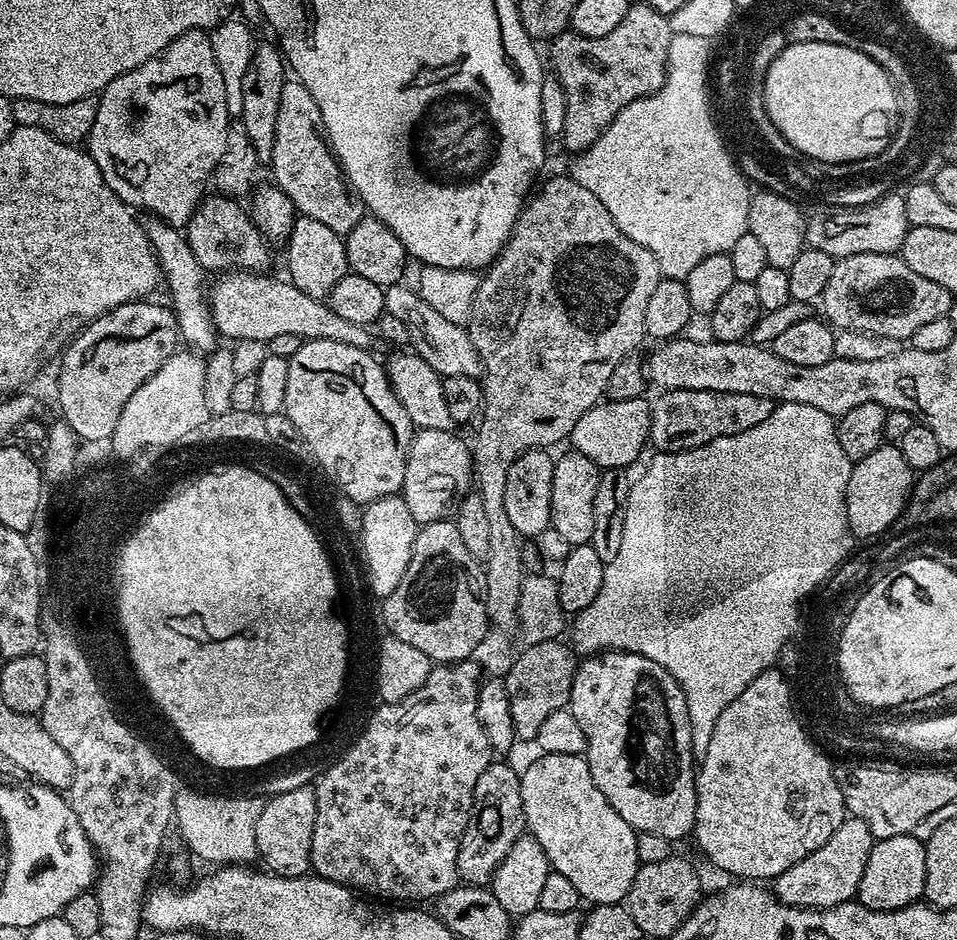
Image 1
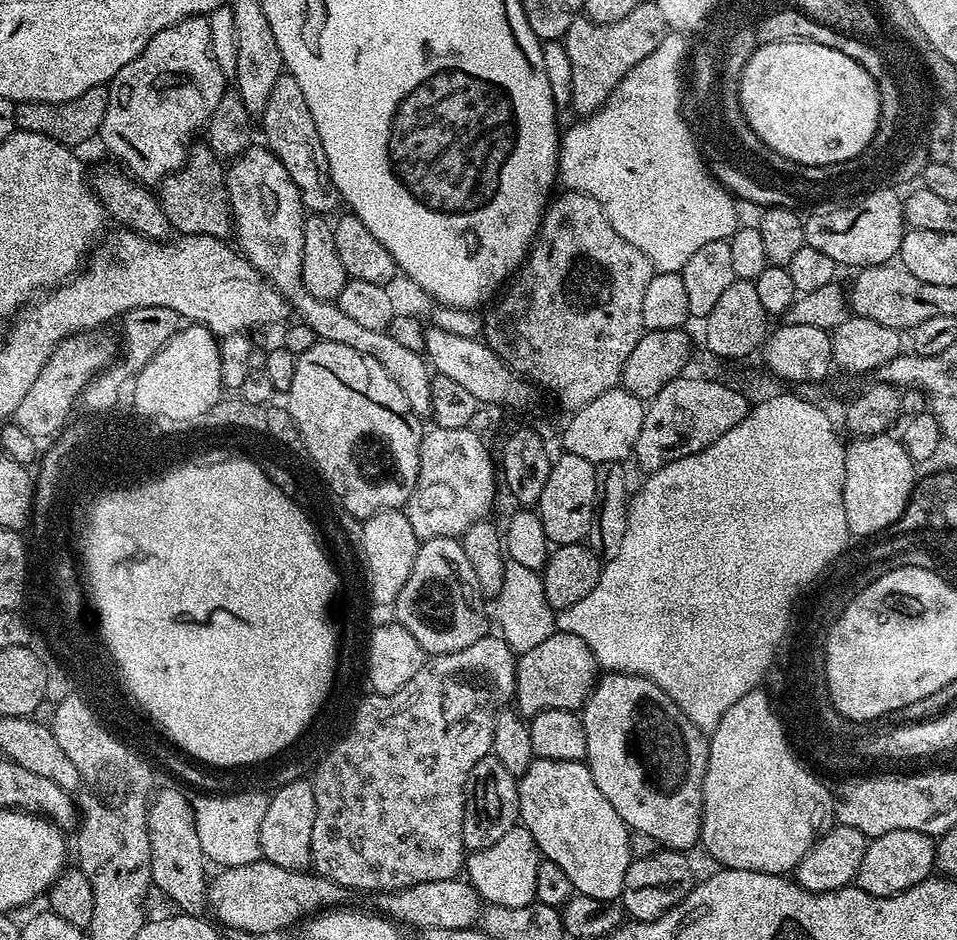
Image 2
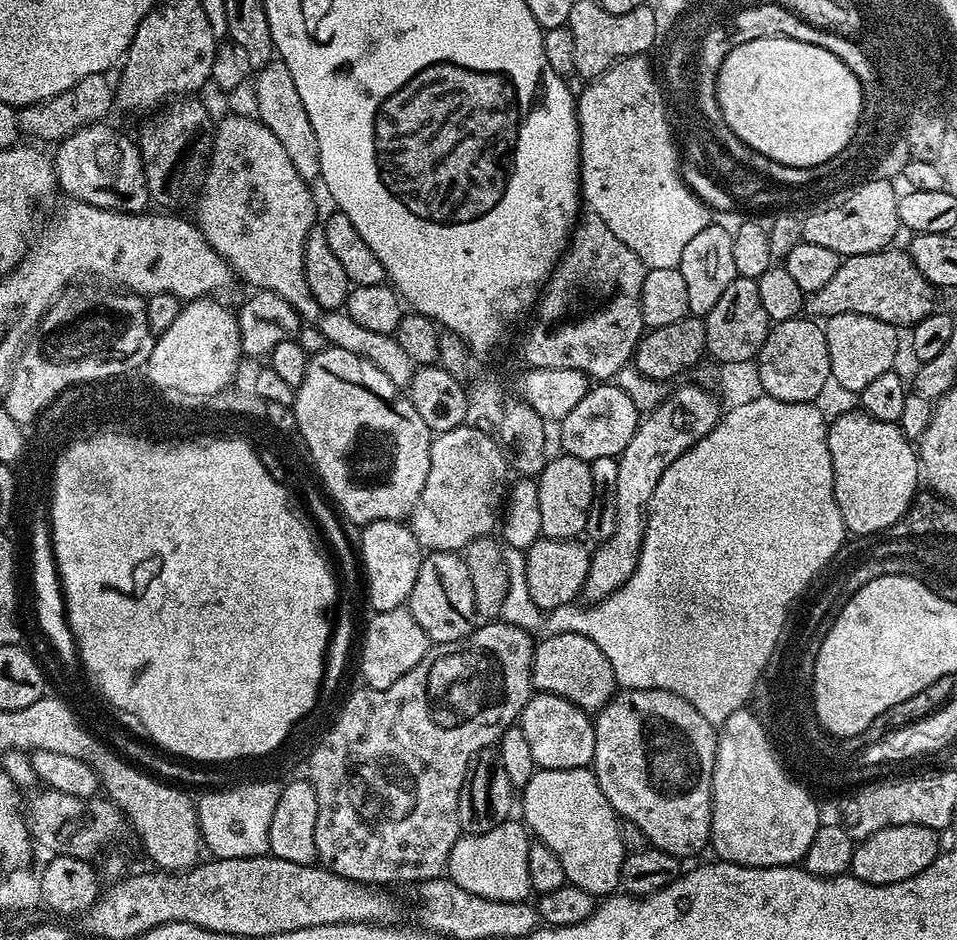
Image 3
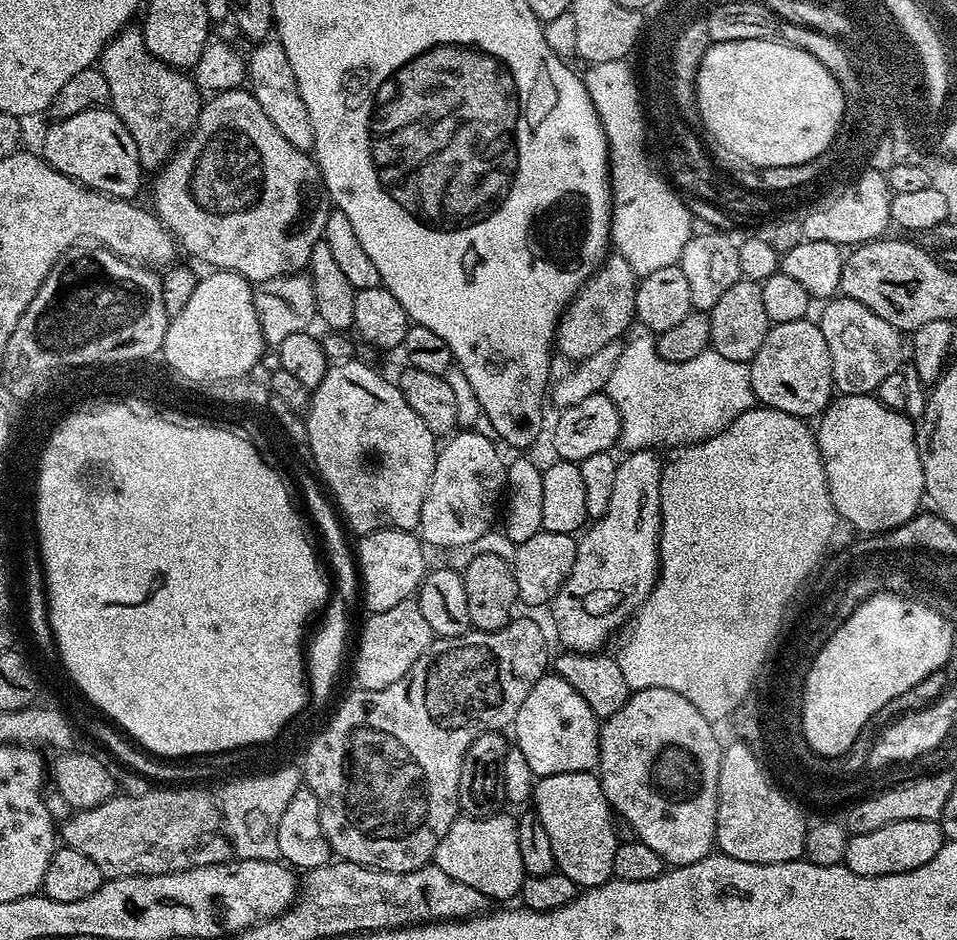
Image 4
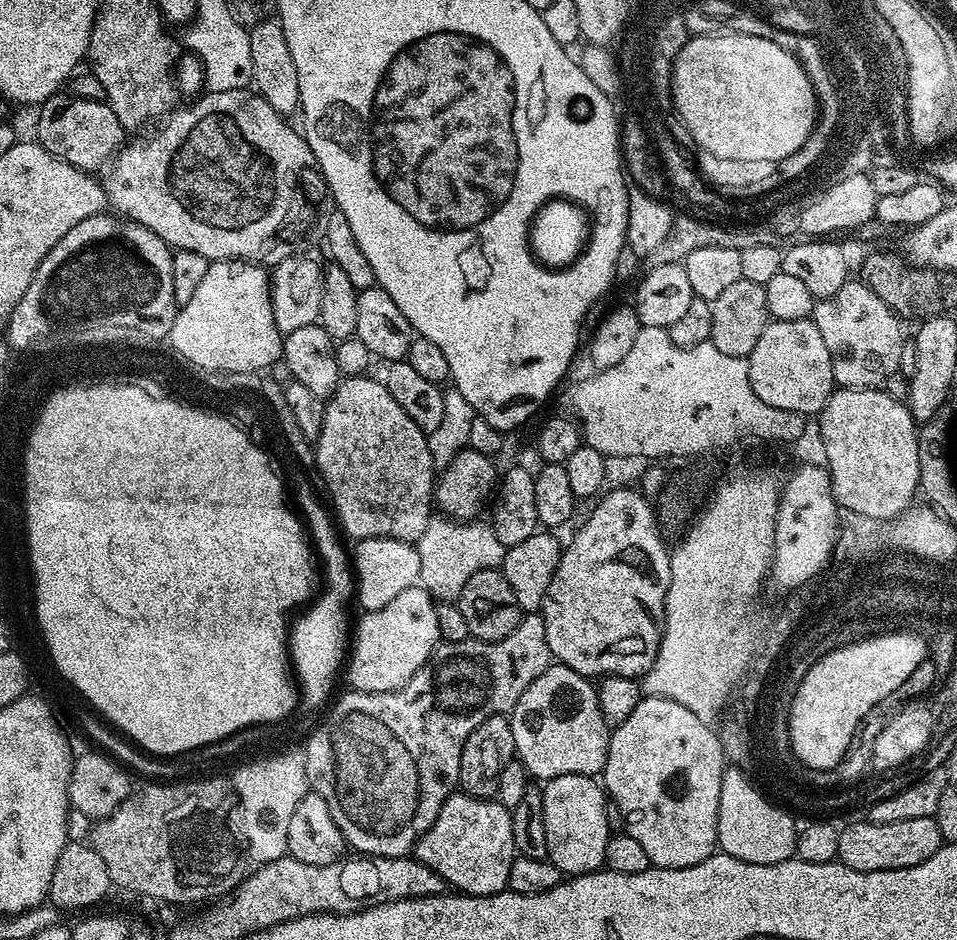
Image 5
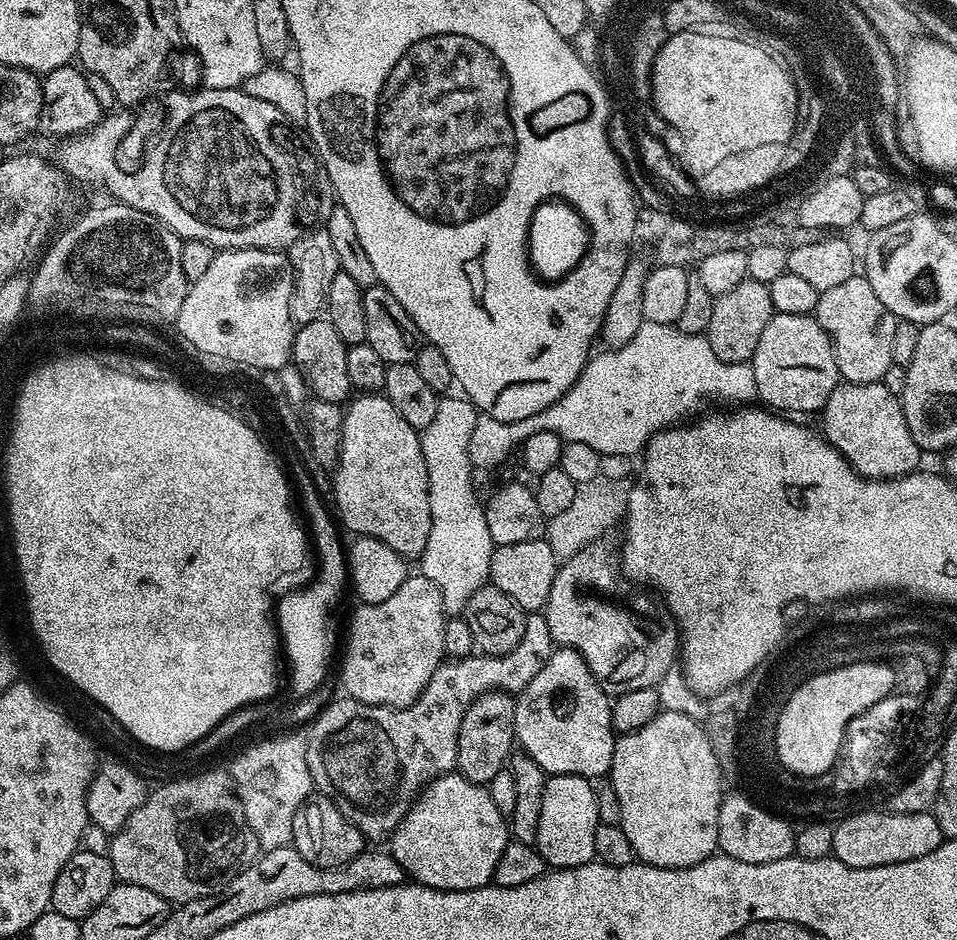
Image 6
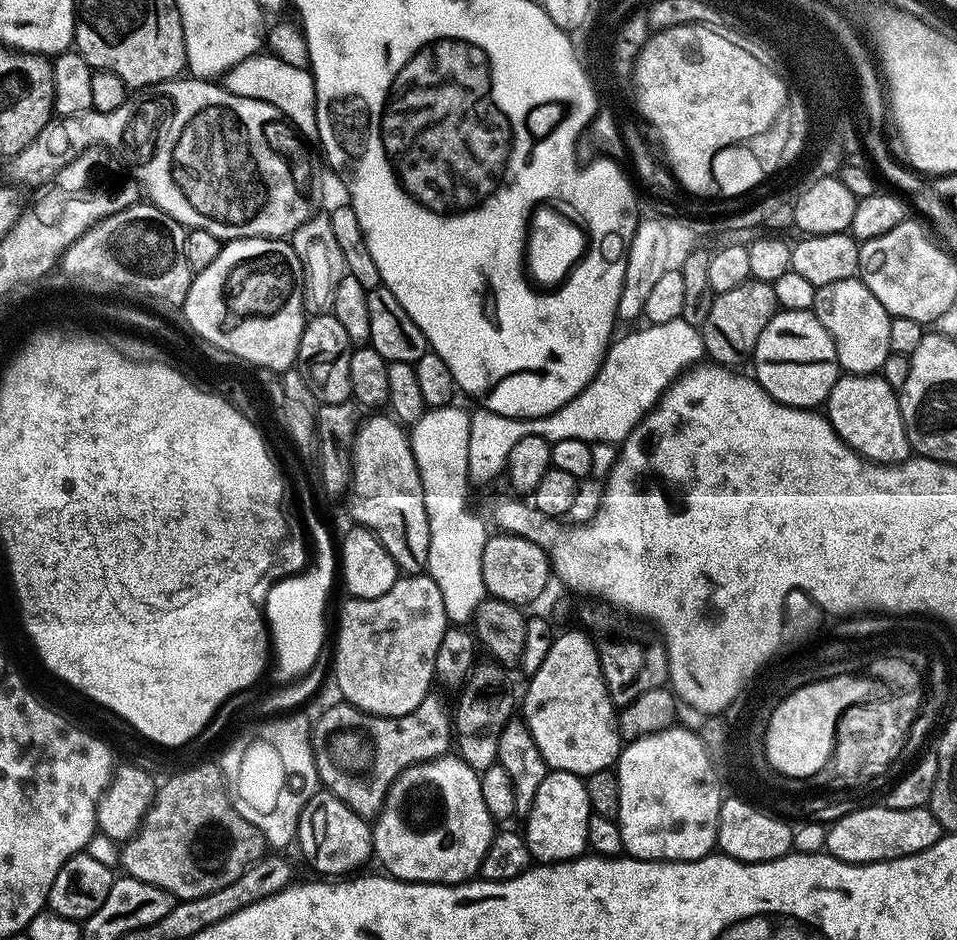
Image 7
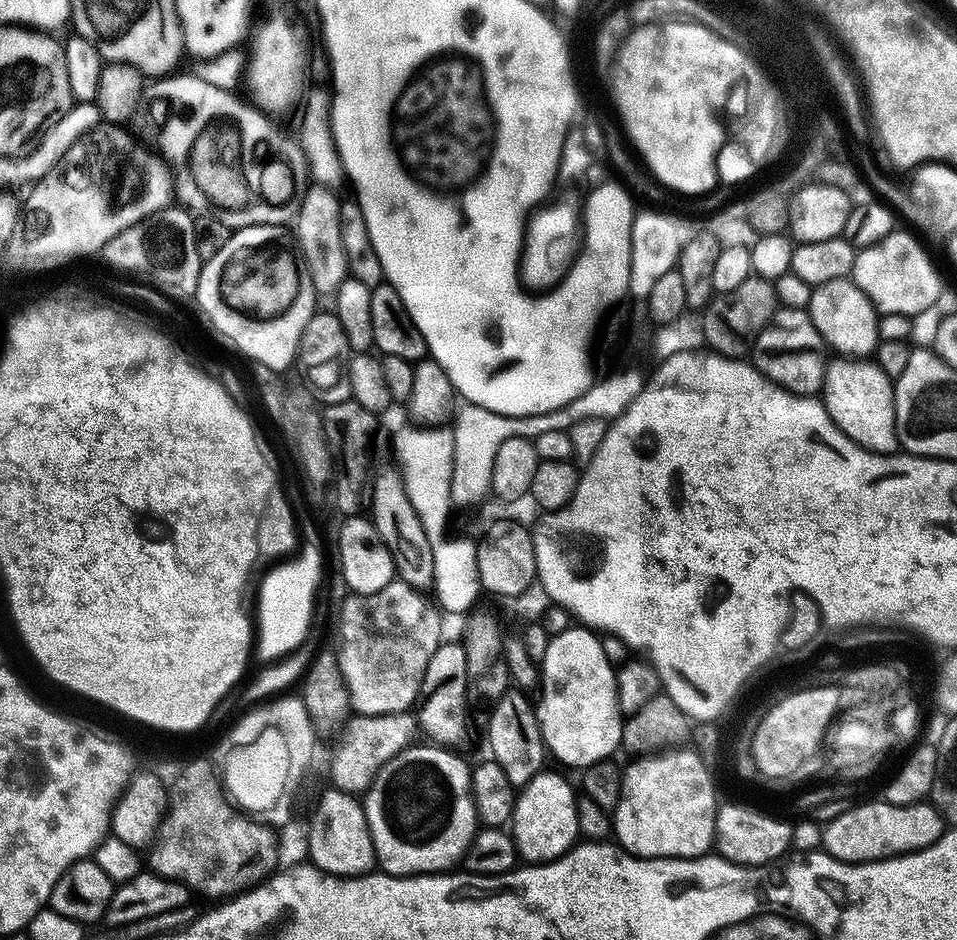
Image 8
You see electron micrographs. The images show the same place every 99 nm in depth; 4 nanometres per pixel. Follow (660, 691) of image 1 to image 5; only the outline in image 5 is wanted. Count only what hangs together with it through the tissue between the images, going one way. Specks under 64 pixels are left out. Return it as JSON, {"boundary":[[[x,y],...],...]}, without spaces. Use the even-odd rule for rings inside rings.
{"boundary":[[[645,695],[630,716],[611,729],[602,773],[602,787],[625,819],[624,831],[646,849],[654,868],[685,868],[717,851],[718,802],[726,759],[719,735],[707,720],[670,698]]]}

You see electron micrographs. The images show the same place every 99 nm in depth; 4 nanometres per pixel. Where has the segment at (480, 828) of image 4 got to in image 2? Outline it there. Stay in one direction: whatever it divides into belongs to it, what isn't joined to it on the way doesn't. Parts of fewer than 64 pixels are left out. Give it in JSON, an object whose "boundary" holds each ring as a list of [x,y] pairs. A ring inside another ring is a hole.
{"boundary":[[[517,826],[502,834],[494,846],[477,848],[467,857],[466,879],[481,901],[498,906],[526,906],[536,899],[534,878],[538,875],[541,859],[530,830]]]}

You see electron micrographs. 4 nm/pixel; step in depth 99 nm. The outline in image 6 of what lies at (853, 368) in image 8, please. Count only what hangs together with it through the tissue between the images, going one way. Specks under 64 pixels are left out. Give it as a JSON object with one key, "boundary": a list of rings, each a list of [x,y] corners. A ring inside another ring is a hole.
{"boundary":[[[841,382],[822,409],[822,435],[848,459],[848,465],[870,480],[897,480],[921,467],[922,453],[906,426],[900,398],[878,384]]]}

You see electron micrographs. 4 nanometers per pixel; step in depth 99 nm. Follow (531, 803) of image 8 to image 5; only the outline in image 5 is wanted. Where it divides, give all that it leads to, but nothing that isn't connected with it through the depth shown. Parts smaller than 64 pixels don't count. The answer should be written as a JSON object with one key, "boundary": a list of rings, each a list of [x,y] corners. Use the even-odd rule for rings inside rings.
{"boundary":[[[566,774],[547,781],[542,791],[548,859],[554,866],[558,866],[561,874],[569,877],[601,871],[606,858],[606,842],[610,835],[607,828],[608,804],[603,787],[591,776]]]}

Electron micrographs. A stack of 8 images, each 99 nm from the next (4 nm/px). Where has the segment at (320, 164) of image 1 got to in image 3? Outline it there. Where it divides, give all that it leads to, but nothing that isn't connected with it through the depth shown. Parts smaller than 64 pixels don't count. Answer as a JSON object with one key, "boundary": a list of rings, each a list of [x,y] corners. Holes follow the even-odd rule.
{"boundary":[[[273,58],[255,73],[254,84],[255,80],[255,115],[268,127],[270,134],[274,134],[278,142],[282,142],[300,177],[309,182],[319,181],[318,134],[314,134],[314,126],[310,126],[310,114],[306,114],[306,106],[302,106],[302,98],[298,95],[298,86],[294,86],[294,77],[290,75],[290,70],[286,70],[283,60]]]}

